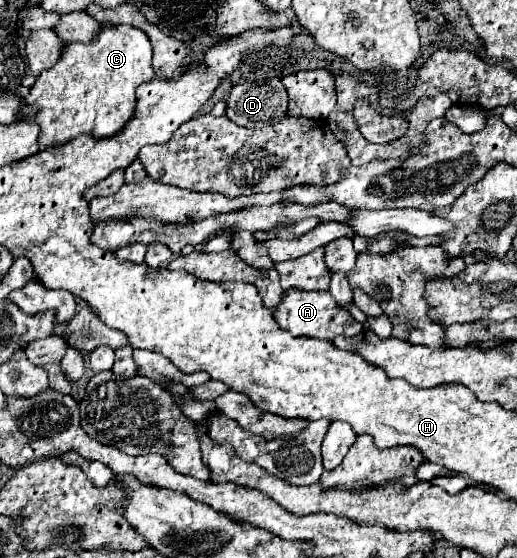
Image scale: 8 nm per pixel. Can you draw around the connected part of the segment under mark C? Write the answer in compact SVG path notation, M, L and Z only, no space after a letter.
M101 26L101 32L95 36L95 40L91 40L89 44L67 44L63 58L51 70L45 70L37 76L29 96L23 98L21 102L21 108L35 106L37 114L35 116L23 114L23 120L33 120L35 124L39 124L41 148L67 144L79 134L91 134L97 140L113 138L125 130L125 126L135 114L135 108L137 108L135 90L143 82L149 82L155 78L151 58L153 58L153 50L151 50L149 38L141 30L133 26L115 26L115 28Z

